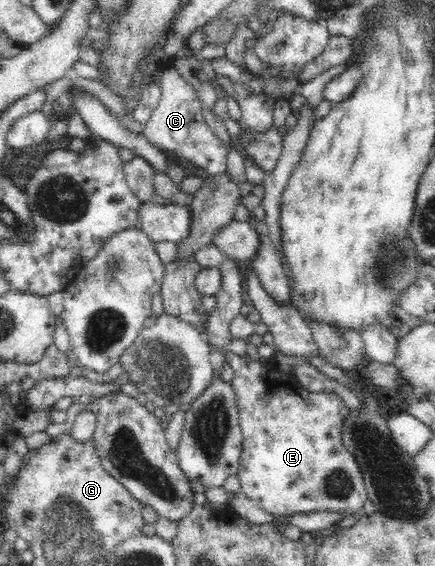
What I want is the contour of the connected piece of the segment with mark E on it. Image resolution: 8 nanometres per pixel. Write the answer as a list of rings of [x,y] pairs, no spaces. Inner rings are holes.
[[[228,352],[224,362],[233,370],[233,388],[239,421],[243,434],[240,466],[241,492],[251,498],[262,510],[273,515],[314,512],[339,512],[351,518],[364,508],[367,490],[352,453],[342,446],[340,426],[349,408],[334,393],[308,392],[294,374],[279,371],[269,363],[260,363],[248,354],[238,356]]]

